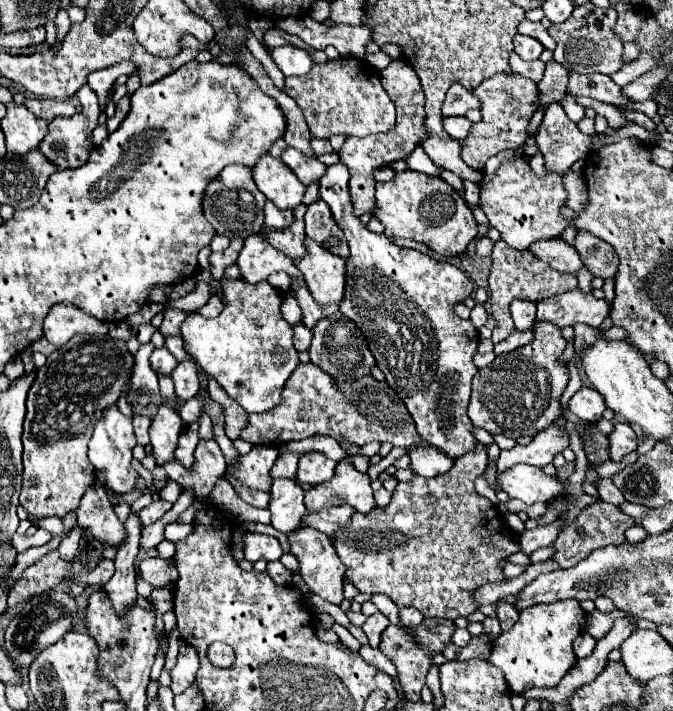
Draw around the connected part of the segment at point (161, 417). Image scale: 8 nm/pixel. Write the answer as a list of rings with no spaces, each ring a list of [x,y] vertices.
[[[161,405],[149,431],[157,465],[163,465],[175,459],[175,449],[177,449],[177,439],[181,435],[181,427],[183,427],[181,417],[173,409]]]

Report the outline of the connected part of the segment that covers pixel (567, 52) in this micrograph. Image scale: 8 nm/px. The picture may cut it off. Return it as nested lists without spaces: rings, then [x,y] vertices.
[[[591,1],[573,9],[573,15],[565,23],[549,27],[549,35],[557,41],[555,61],[567,71],[577,73],[605,73],[613,75],[623,67],[623,43],[613,35],[613,25],[617,21],[617,11],[613,7],[599,9]]]

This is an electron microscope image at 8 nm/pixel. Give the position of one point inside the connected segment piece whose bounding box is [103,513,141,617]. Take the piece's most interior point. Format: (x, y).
(121, 591)

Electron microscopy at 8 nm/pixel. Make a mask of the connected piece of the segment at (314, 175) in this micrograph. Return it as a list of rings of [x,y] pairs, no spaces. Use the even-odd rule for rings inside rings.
[[[287,147],[281,153],[281,159],[299,177],[299,181],[303,185],[309,185],[309,183],[321,179],[321,175],[325,173],[325,165],[323,163],[319,163],[317,159],[307,159],[305,155],[301,155],[301,151],[297,151],[293,147]]]

